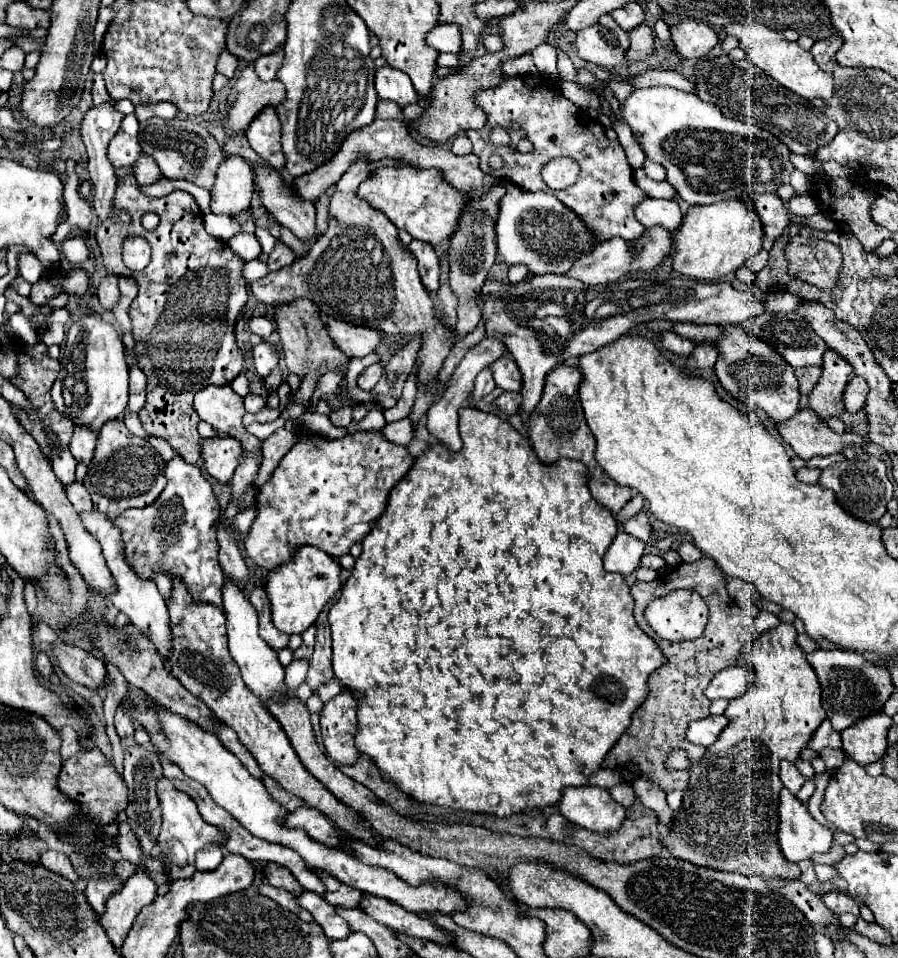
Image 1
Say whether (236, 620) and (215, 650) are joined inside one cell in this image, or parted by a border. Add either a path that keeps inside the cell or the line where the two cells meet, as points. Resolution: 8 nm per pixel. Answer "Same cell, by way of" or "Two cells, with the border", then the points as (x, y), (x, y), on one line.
Two cells, with the border (222, 609), (226, 620), (227, 646), (234, 663), (238, 664), (238, 669), (241, 671), (243, 679)

